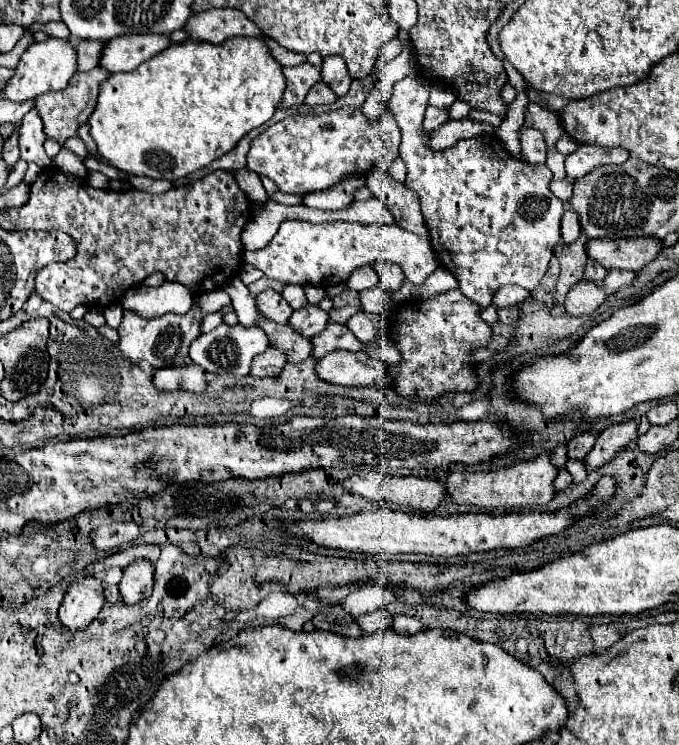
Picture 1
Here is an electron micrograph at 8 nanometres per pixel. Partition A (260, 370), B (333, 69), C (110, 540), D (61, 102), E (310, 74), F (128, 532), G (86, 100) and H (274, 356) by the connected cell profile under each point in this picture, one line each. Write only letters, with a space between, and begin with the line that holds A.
A H
B
C F
D G
E

